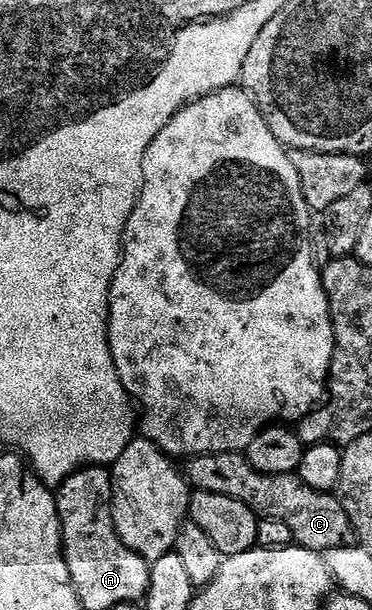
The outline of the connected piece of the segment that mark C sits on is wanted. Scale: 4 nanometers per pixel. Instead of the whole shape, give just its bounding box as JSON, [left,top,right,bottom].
[186,453,354,554]

